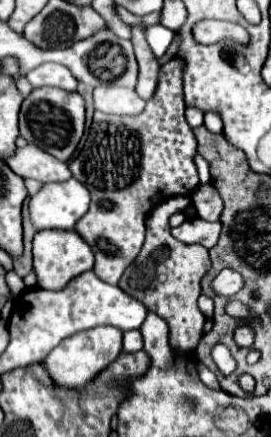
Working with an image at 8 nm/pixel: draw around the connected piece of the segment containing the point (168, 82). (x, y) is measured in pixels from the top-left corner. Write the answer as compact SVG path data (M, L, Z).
M170 59L158 71L158 87L154 95L148 99L146 109L140 115L122 115L122 117L96 111L82 151L72 159L74 163L72 161L68 163L74 177L80 183L84 183L92 195L90 209L76 223L76 231L86 239L86 243L92 247L96 255L94 273L110 285L116 285L122 273L126 271L126 267L134 263L134 259L138 257L146 237L146 215L154 209L154 205L176 195L190 197L194 189L200 185L198 169L194 163L196 139L192 127L186 123L184 109L186 103L182 91L182 61Z

